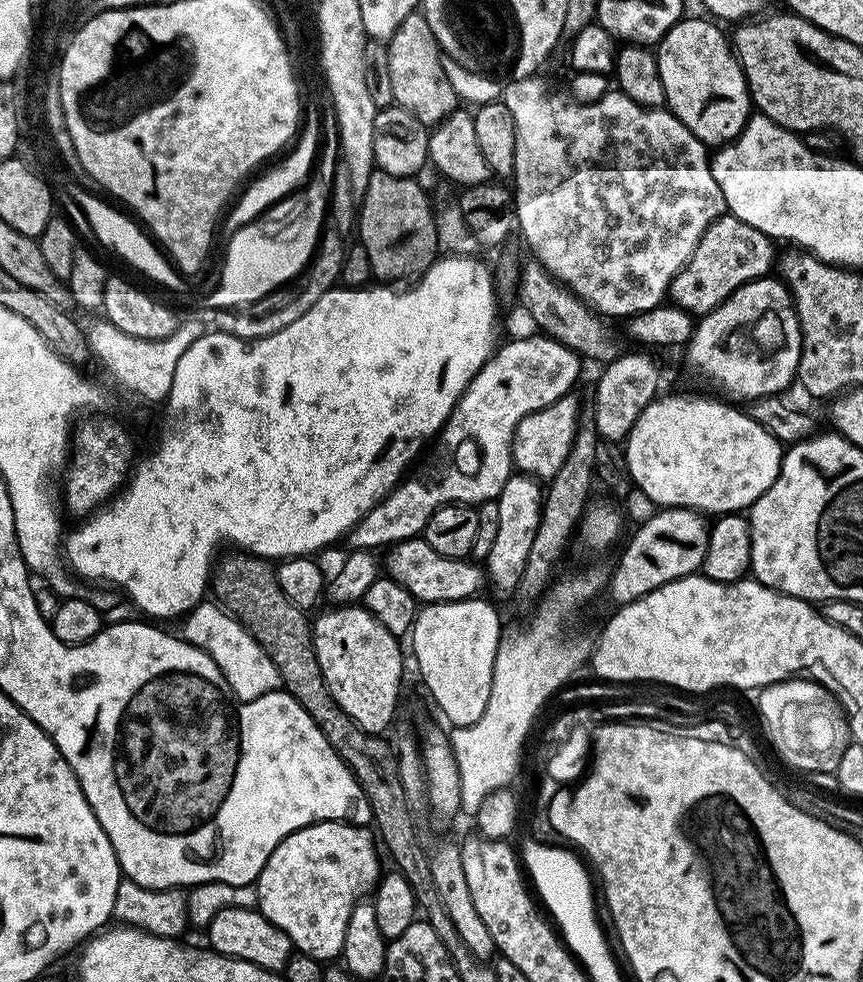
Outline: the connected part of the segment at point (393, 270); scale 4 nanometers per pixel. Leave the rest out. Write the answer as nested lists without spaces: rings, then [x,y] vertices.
[[[379,170],[373,172],[370,178],[370,186],[366,186],[366,194],[358,204],[358,232],[360,228],[360,236],[358,242],[366,250],[366,258],[370,258],[370,266],[372,267],[372,275],[380,282],[396,282],[392,280],[408,280],[404,282],[412,282],[423,276],[424,271],[429,268],[435,260],[438,259],[438,249],[436,247],[436,216],[434,208],[432,212],[432,204],[428,201],[428,196],[424,193],[424,188],[419,184],[419,179],[411,176],[395,176],[394,174],[386,174]]]

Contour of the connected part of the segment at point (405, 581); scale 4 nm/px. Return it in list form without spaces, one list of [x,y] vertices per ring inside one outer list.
[[[422,538],[391,545],[386,555],[387,575],[406,586],[406,590],[410,590],[410,594],[414,594],[414,598],[421,605],[471,600],[479,593],[476,591],[486,584],[486,572],[479,563],[468,558],[446,558]]]

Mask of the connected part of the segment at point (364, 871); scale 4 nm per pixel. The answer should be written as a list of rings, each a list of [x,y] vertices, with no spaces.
[[[324,820],[321,824],[300,828],[287,836],[262,866],[260,877],[255,882],[258,910],[292,940],[295,951],[305,952],[321,962],[335,961],[343,953],[346,922],[350,922],[354,906],[361,903],[381,880],[380,856],[382,860],[378,840],[371,827]]]

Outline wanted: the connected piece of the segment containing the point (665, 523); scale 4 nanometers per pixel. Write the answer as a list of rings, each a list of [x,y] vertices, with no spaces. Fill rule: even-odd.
[[[665,508],[657,513],[657,516],[644,521],[628,544],[626,542],[623,545],[625,548],[618,565],[612,574],[609,573],[606,594],[614,602],[613,605],[629,604],[638,597],[703,569],[710,531],[709,521],[704,521],[707,519],[693,508]]]

